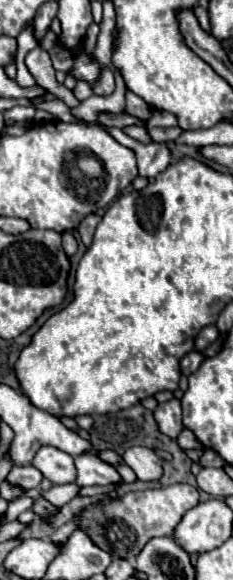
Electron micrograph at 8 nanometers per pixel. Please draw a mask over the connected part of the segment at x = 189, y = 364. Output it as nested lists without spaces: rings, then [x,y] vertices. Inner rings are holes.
[[[189,352],[187,356],[183,356],[183,360],[181,360],[181,374],[185,374],[185,376],[189,376],[191,372],[195,372],[197,368],[199,368],[199,364],[201,364],[201,360],[203,360],[205,356],[201,354],[201,352]]]

